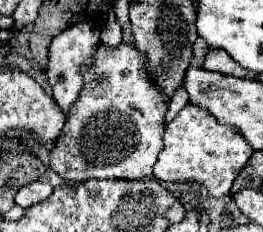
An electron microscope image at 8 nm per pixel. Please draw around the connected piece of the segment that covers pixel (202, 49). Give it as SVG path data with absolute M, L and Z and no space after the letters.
M198 38L196 44L194 44L194 58L192 58L192 62L194 62L196 66L202 66L206 54L208 54L208 44L206 44L202 38Z

